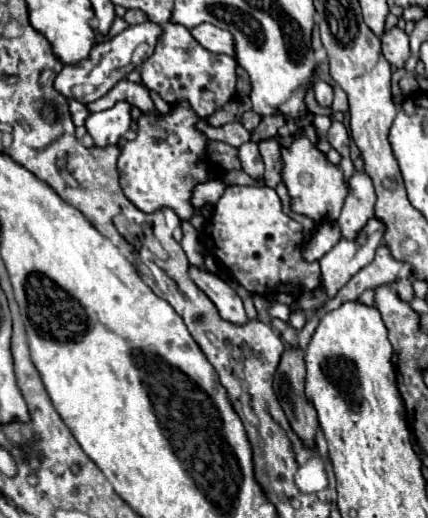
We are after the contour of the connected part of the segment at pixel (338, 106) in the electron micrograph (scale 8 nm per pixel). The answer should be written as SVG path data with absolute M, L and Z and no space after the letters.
M335 86L335 100L333 100L333 104L331 104L331 110L333 110L333 112L343 112L343 114L349 112L347 96L345 96L345 92L343 92L339 86Z

